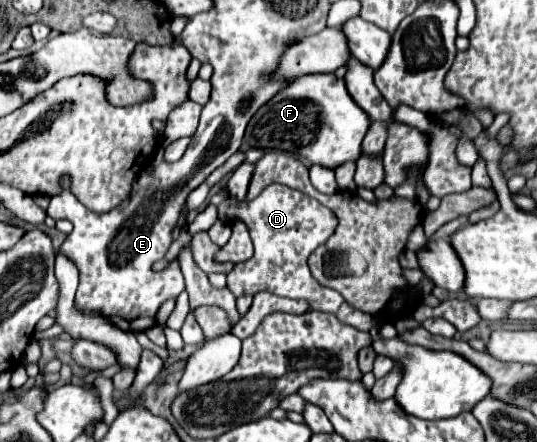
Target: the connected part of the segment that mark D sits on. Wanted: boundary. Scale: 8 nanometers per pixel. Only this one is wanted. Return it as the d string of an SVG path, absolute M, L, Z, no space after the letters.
M269 184L255 200L247 204L237 202L235 198L229 198L223 204L219 204L221 220L233 220L235 216L247 224L255 246L253 258L235 264L233 270L227 274L227 288L235 296L253 296L261 290L267 290L285 298L303 298L311 304L313 310L331 312L339 318L339 322L351 324L353 328L359 328L363 332L371 330L373 320L369 314L351 308L347 302L341 302L335 308L335 298L339 294L327 286L319 286L319 282L309 272L309 254L323 242L327 242L327 238L337 226L337 218L329 208L325 208L315 198L309 198L299 190L291 190L281 184Z

